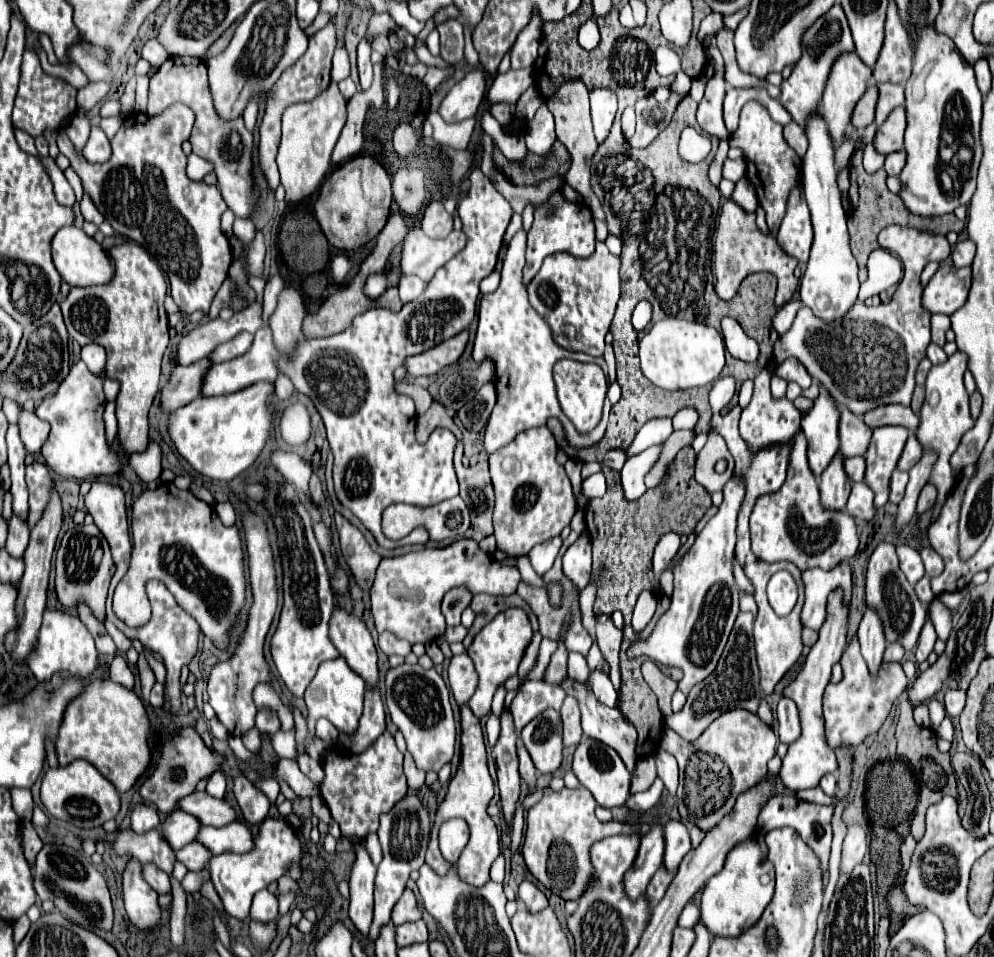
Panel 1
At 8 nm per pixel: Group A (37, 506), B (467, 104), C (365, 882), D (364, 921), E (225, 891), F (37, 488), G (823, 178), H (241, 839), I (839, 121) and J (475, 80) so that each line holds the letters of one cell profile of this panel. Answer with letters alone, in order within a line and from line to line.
A F
B J
C D
E
G
H
I

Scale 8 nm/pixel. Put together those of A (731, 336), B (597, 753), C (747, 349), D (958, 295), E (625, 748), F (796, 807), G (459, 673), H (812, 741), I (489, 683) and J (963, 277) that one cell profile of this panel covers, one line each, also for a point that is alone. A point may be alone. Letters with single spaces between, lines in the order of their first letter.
A C
B
D J
E
F
G
H
I

